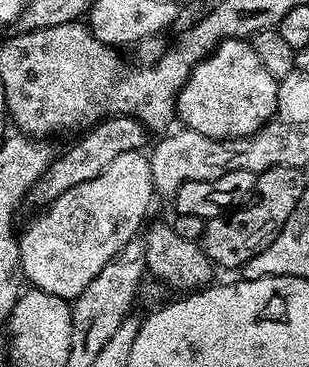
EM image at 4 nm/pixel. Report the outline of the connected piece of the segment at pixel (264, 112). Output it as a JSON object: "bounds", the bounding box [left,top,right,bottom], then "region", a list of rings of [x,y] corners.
{"bounds":[176,39,279,139],"region":[[[224,39],[205,59],[199,61],[190,72],[190,79],[180,89],[178,94],[178,105],[176,115],[179,120],[183,119],[185,126],[196,133],[204,133],[204,137],[212,137],[213,139],[242,139],[245,135],[254,135],[257,131],[262,130],[262,126],[274,116],[274,110],[278,104],[278,85],[279,80],[272,77],[272,73],[268,73],[268,69],[264,69],[264,64],[260,62],[260,57],[256,57],[256,49],[253,42],[244,39]]]}

